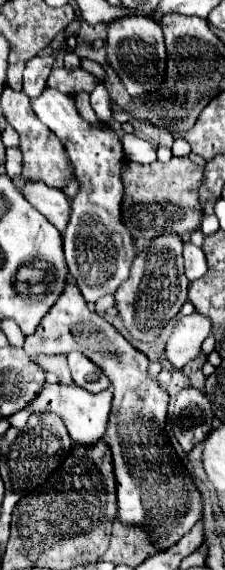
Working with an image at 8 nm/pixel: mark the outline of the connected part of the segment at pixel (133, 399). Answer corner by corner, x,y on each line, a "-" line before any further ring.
68,283
56,305
42,319
32,337
26,337
24,351
38,353
70,353
80,351
96,363
112,381
114,401
104,441
112,451
116,487
118,487
118,519
124,525
148,529
152,545
166,551
176,545
196,521
202,517
202,495
192,475
176,455
166,437
166,415
170,395
148,373
148,357
136,351
104,317
86,307
78,287

